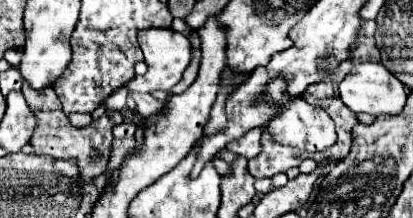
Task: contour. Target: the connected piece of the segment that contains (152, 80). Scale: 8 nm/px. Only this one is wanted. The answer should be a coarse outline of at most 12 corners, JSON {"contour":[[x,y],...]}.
{"contour":[[143,29],[147,73],[129,91],[171,91],[191,63],[189,39]]}

